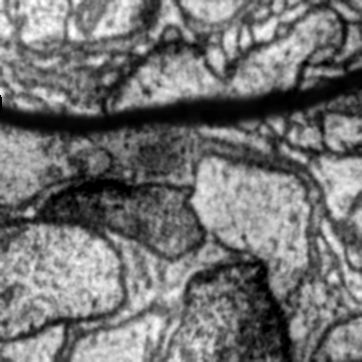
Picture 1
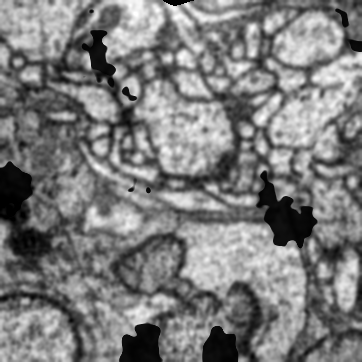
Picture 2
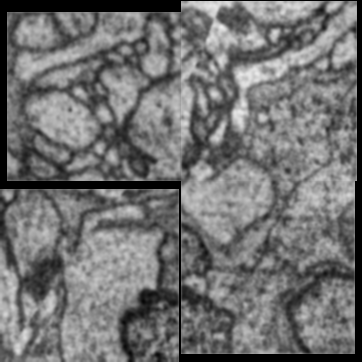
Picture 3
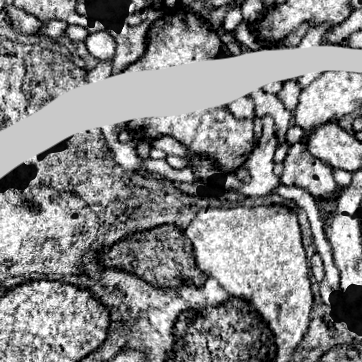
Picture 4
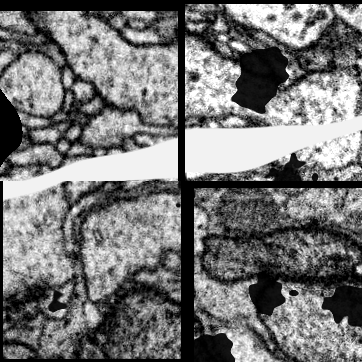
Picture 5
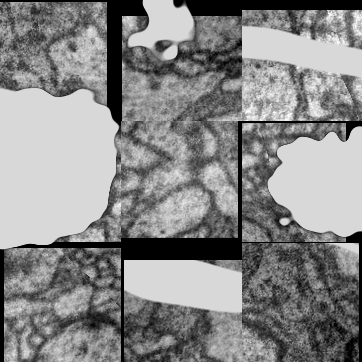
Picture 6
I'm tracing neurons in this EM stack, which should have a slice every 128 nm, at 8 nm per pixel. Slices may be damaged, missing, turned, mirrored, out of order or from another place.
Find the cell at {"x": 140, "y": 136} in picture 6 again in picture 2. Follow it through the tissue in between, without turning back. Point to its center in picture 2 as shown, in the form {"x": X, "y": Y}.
{"x": 274, "y": 20}

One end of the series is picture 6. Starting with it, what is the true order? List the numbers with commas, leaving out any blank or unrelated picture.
6, 3, 2, 4, 1, 5

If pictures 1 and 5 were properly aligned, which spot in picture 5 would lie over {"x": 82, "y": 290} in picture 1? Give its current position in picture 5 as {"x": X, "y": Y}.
{"x": 318, "y": 346}

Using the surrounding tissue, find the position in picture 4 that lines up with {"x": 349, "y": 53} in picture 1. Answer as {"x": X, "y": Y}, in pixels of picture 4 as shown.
{"x": 354, "y": 9}

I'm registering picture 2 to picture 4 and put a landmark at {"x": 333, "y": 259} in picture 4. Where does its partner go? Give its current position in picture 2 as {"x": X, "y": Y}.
{"x": 329, "y": 249}

